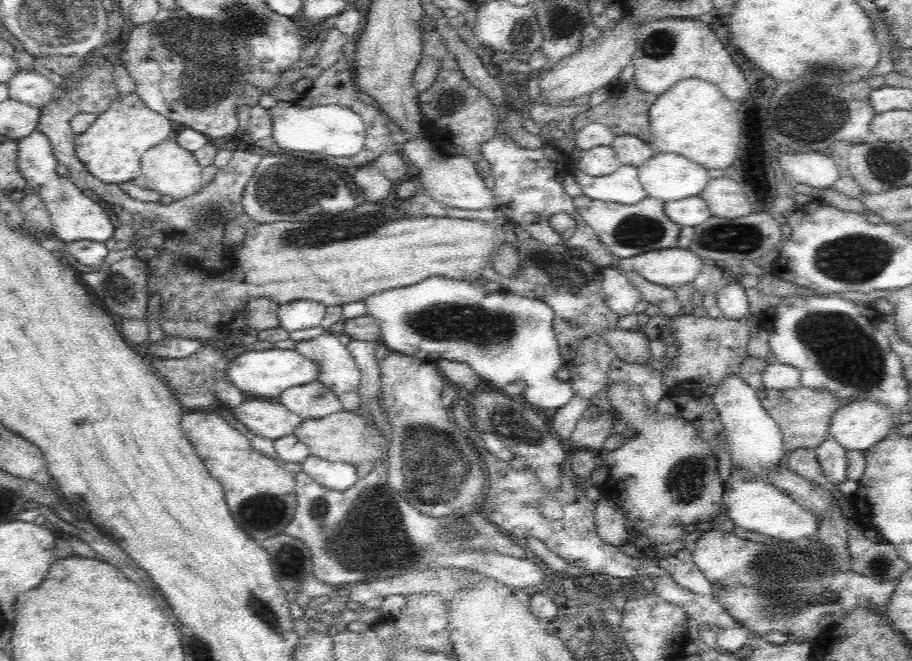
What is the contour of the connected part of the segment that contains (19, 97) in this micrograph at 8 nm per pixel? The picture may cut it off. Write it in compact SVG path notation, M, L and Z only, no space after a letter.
M16 72L7 82L8 98L42 108L53 100L60 87L38 72Z

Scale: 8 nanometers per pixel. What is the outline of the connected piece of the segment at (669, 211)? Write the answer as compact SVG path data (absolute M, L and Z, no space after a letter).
M700 195L665 202L664 212L672 222L679 224L681 227L698 226L712 216L708 203Z

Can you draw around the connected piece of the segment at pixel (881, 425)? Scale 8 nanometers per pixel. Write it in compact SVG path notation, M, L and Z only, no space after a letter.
M853 400L834 412L829 434L846 450L871 449L891 434L896 416L885 402Z

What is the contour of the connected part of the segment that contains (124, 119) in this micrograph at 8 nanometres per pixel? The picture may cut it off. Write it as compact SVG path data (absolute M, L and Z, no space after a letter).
M118 95L103 114L76 137L75 153L94 178L106 183L120 184L141 174L141 156L154 145L169 138L172 121L150 110L137 95Z

